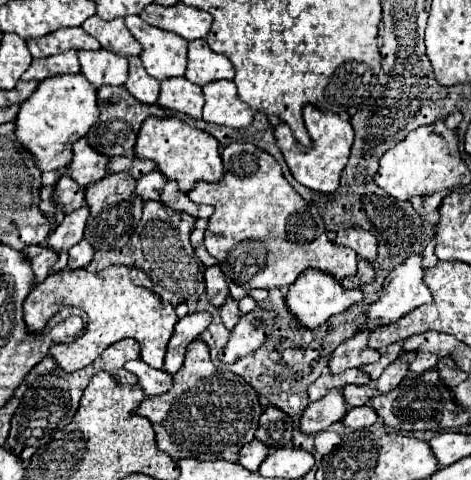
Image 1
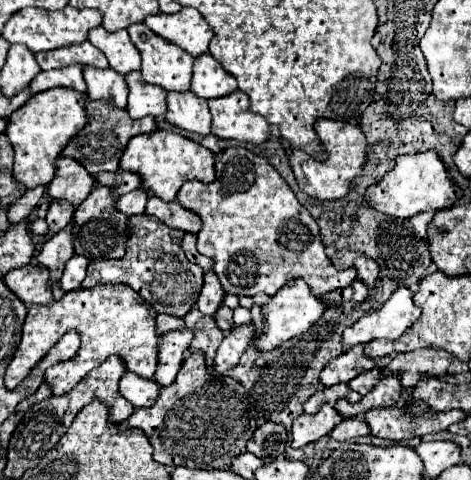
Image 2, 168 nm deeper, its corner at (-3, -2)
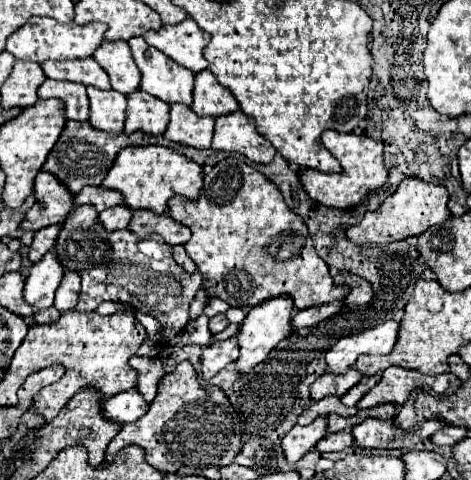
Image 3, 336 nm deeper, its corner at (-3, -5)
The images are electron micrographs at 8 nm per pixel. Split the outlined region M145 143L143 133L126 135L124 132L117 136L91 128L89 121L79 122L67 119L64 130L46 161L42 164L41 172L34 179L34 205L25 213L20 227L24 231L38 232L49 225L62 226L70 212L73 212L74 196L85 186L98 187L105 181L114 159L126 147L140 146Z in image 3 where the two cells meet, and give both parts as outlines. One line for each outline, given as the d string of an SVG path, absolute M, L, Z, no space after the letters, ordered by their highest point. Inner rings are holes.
M67 119L62 134L42 164L41 172L50 173L55 180L59 181L59 184L69 189L72 196L75 196L85 186L101 186L118 153L126 147L140 146L140 143L145 143L143 133L126 135L123 132L115 136L91 128L89 121L79 122Z
M38 172L33 186L35 202L26 211L20 227L24 231L38 232L49 225L62 226L68 214L75 208L74 196L69 189L45 172Z

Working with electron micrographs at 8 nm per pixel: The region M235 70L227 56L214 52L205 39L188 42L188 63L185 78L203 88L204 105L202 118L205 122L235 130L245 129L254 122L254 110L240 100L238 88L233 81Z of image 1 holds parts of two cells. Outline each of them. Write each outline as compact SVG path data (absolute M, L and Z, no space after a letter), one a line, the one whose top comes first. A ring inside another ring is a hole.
M205 39L188 42L185 78L199 87L219 80L233 81L235 70L227 56L214 52Z
M219 80L206 84L202 118L205 122L235 130L254 122L254 110L240 100L235 82Z

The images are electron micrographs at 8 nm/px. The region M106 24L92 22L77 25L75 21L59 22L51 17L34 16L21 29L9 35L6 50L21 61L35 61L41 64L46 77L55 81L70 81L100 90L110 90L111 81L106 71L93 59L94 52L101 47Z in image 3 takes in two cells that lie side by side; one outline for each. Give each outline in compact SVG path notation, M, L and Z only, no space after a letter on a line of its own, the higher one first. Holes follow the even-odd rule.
M34 16L21 29L9 35L5 51L17 60L35 61L39 64L46 60L86 60L93 57L94 52L101 47L106 30L106 24L99 22L77 25L73 20L59 22L51 17Z
M88 57L86 60L46 60L41 66L44 74L50 80L70 81L70 84L82 84L100 90L112 89L106 71L97 65L93 57Z

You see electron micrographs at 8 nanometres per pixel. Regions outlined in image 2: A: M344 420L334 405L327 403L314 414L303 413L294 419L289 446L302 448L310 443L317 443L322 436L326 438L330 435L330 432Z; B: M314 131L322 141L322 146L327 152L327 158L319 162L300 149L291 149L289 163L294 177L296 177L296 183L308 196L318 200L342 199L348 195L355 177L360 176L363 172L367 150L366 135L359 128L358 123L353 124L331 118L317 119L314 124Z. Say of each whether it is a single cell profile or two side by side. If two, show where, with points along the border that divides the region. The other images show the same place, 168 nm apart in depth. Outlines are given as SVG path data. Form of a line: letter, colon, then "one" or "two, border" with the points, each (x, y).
A: one
B: one

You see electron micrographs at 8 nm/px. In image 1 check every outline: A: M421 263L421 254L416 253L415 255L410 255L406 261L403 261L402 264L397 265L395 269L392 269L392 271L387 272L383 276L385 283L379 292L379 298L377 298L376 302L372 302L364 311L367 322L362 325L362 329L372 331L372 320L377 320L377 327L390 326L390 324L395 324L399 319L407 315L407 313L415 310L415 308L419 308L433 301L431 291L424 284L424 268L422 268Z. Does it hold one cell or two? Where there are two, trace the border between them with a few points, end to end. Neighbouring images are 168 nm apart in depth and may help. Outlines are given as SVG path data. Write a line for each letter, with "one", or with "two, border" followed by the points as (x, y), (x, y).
A: one

